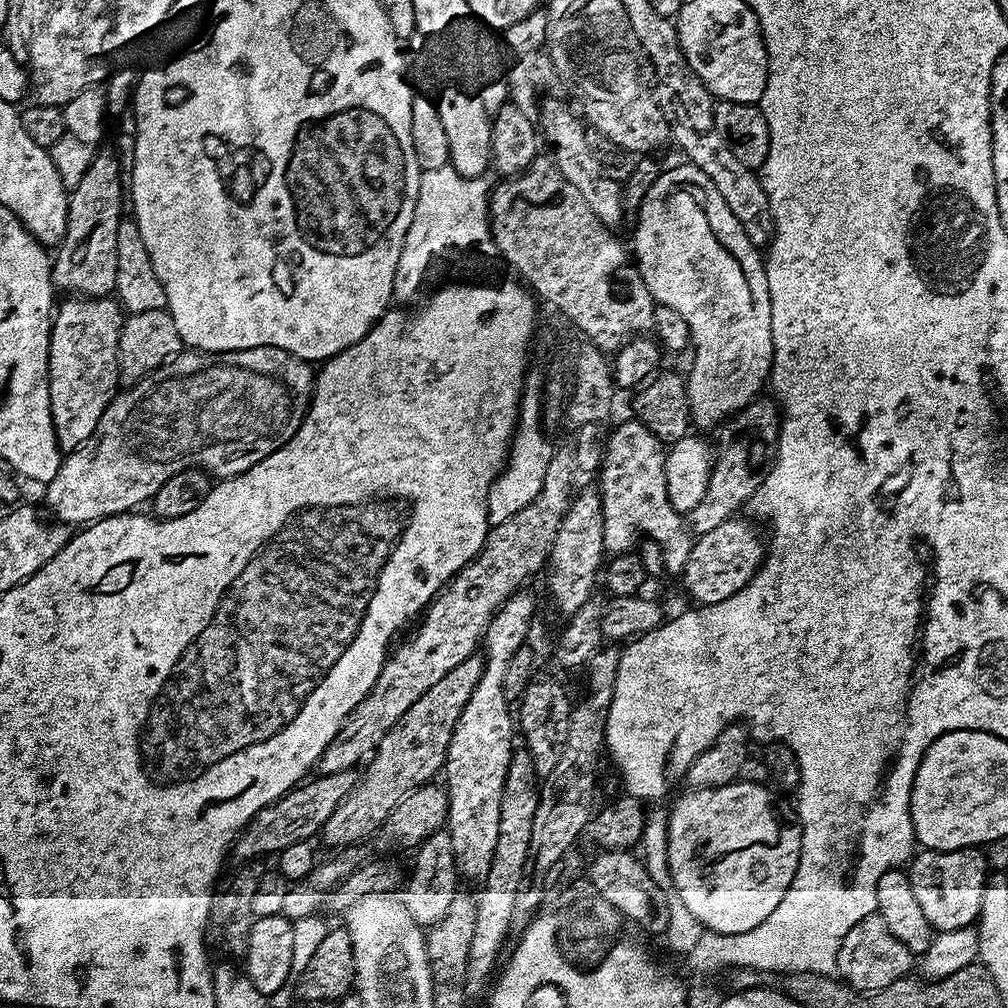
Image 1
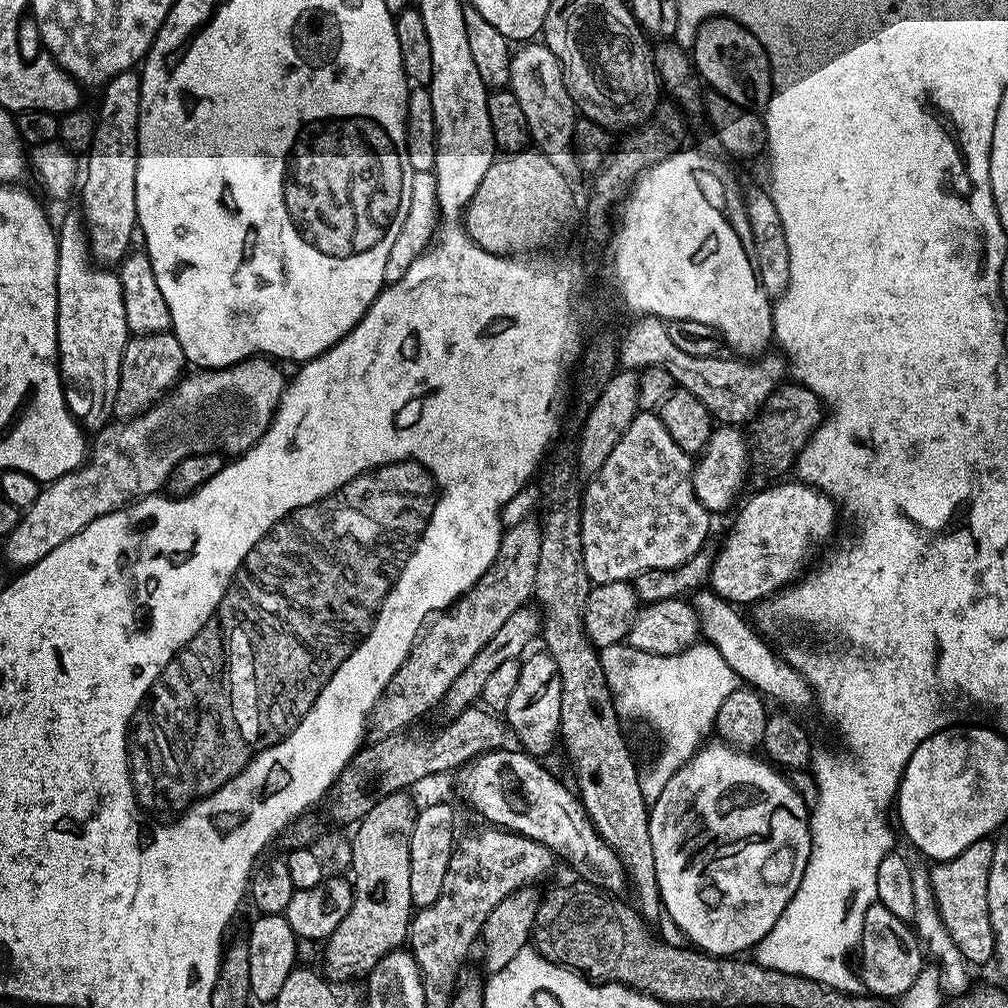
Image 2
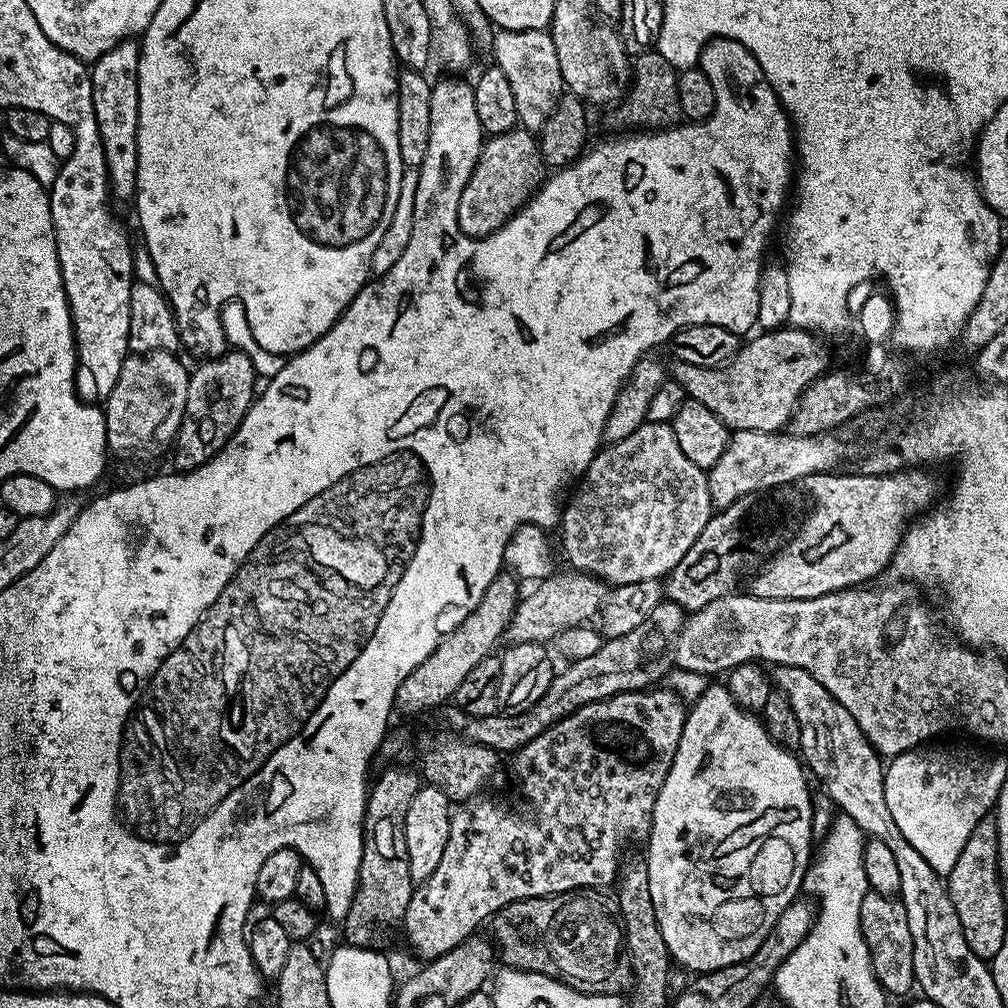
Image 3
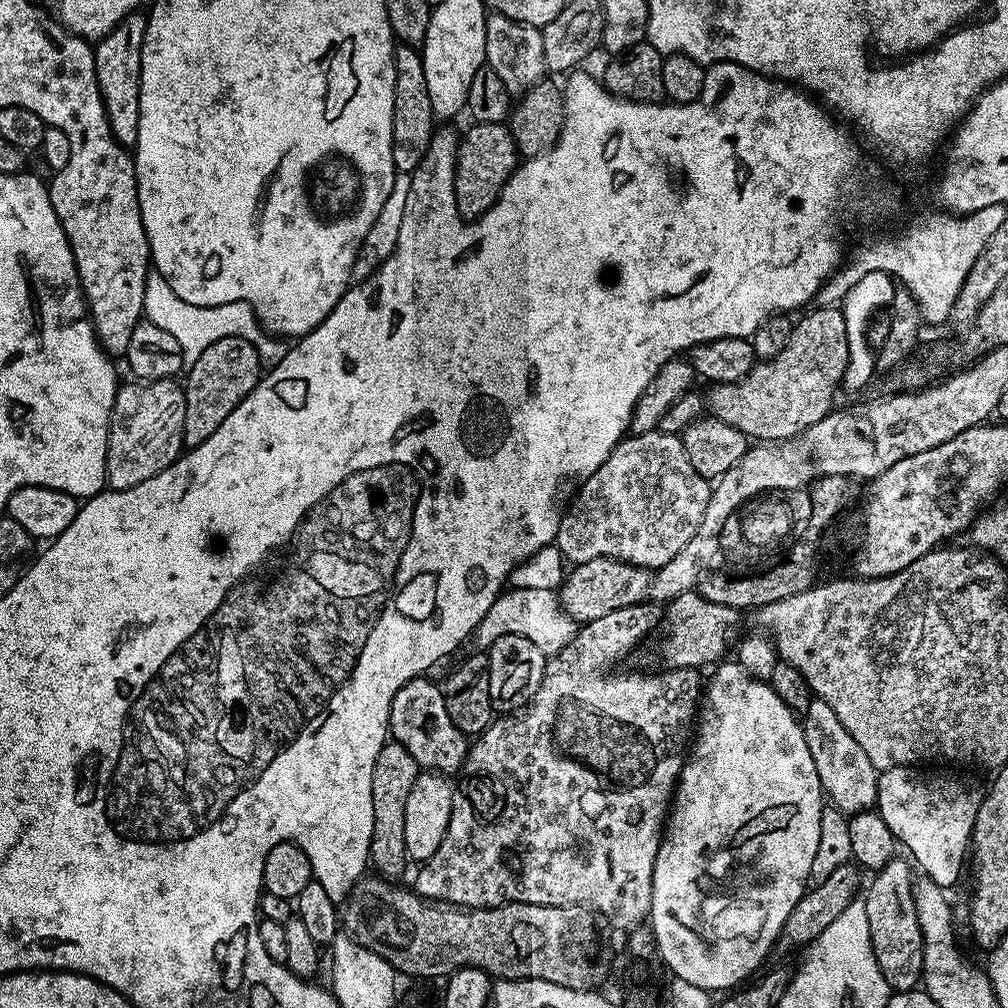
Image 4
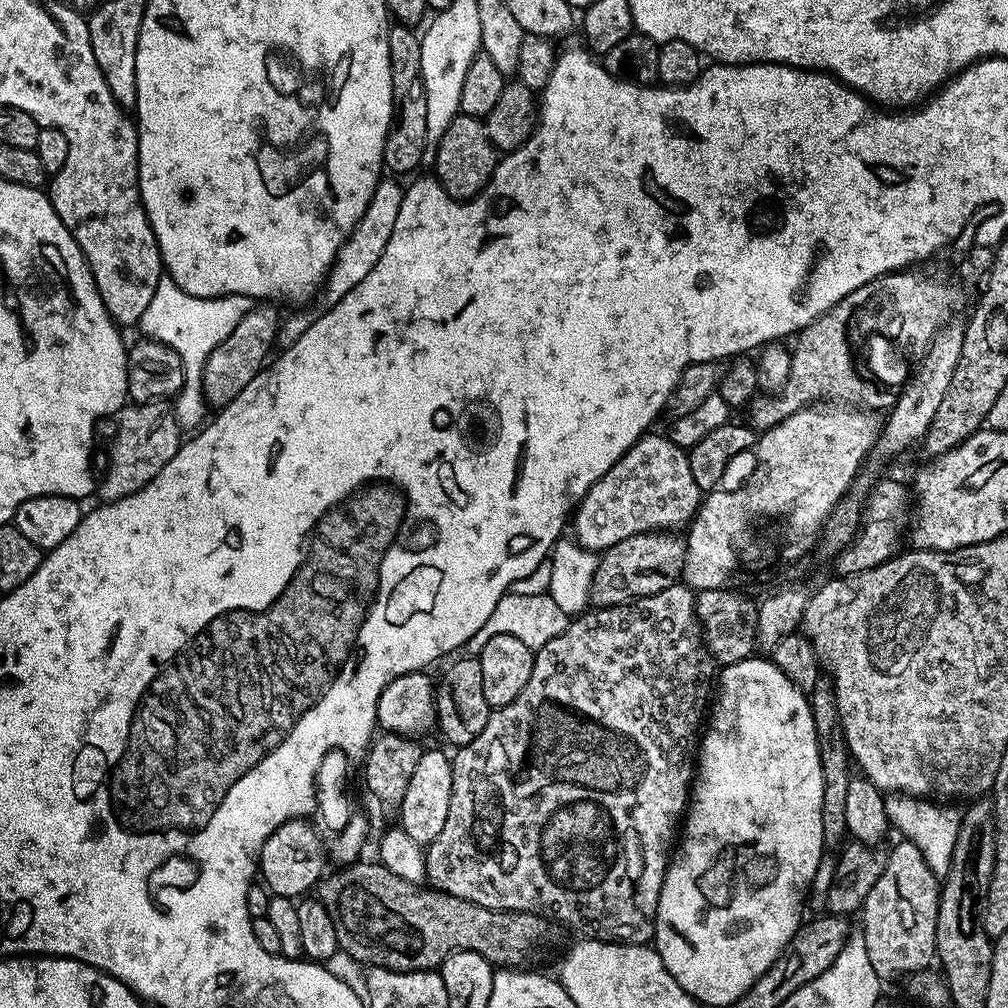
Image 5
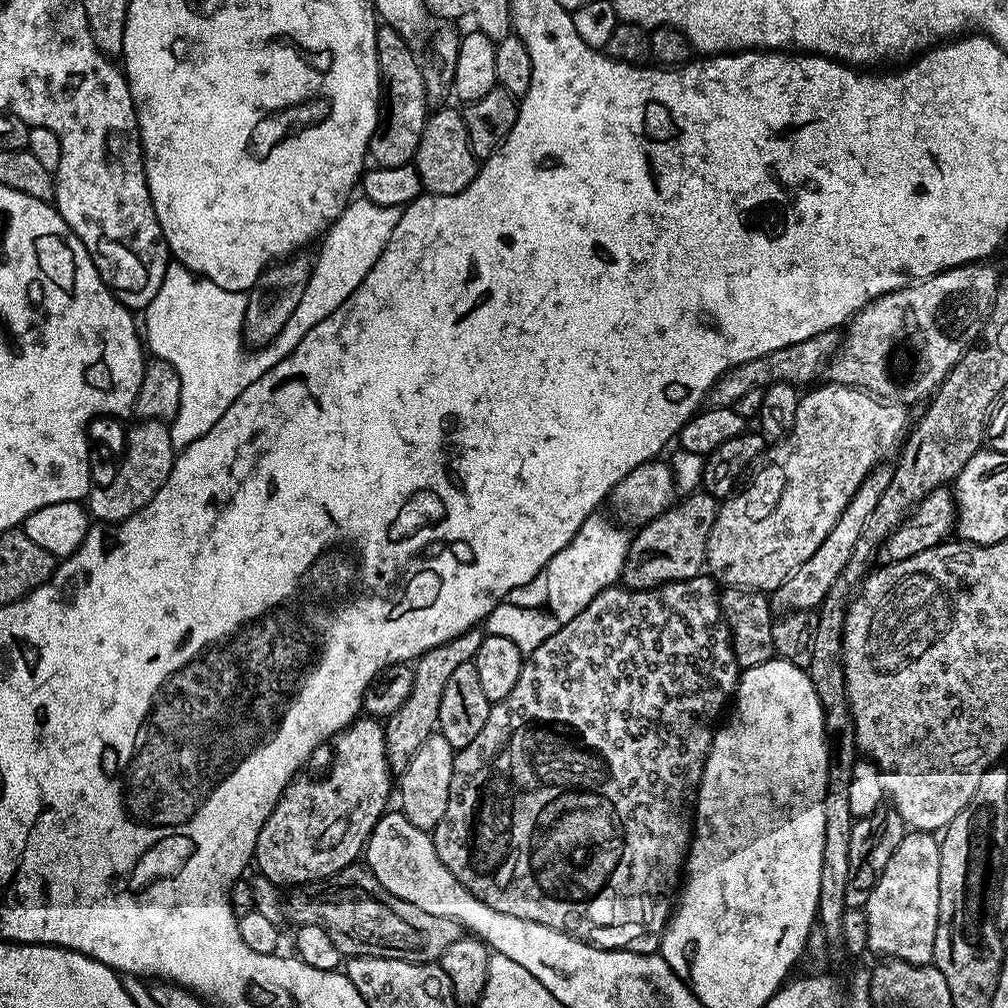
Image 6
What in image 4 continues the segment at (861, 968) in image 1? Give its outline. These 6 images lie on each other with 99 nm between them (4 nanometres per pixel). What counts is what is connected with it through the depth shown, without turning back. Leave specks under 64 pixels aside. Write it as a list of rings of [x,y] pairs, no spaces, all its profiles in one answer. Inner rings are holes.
[[[893,858],[885,868],[879,869],[863,897],[866,922],[870,922],[870,942],[878,970],[886,978],[892,992],[911,992],[921,983],[924,975],[924,947],[922,930],[918,926],[916,899],[912,893],[914,868],[907,859]]]

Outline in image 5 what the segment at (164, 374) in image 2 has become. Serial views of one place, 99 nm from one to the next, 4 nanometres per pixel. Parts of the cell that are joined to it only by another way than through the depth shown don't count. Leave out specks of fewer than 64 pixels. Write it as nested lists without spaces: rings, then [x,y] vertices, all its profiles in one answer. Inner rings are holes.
[[[155,400],[145,404],[125,403],[115,417],[116,437],[112,440],[112,465],[104,480],[99,481],[98,496],[104,502],[126,498],[142,486],[146,486],[174,458],[182,443],[182,429],[176,421],[175,407],[167,400]]]

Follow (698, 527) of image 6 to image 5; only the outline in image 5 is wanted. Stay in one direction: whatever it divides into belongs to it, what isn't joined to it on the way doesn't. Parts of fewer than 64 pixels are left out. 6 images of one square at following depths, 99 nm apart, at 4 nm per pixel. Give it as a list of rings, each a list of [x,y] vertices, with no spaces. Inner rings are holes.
[[[671,531],[635,534],[603,551],[597,561],[589,599],[596,608],[628,604],[640,597],[661,593],[676,584],[682,575],[686,541]]]

